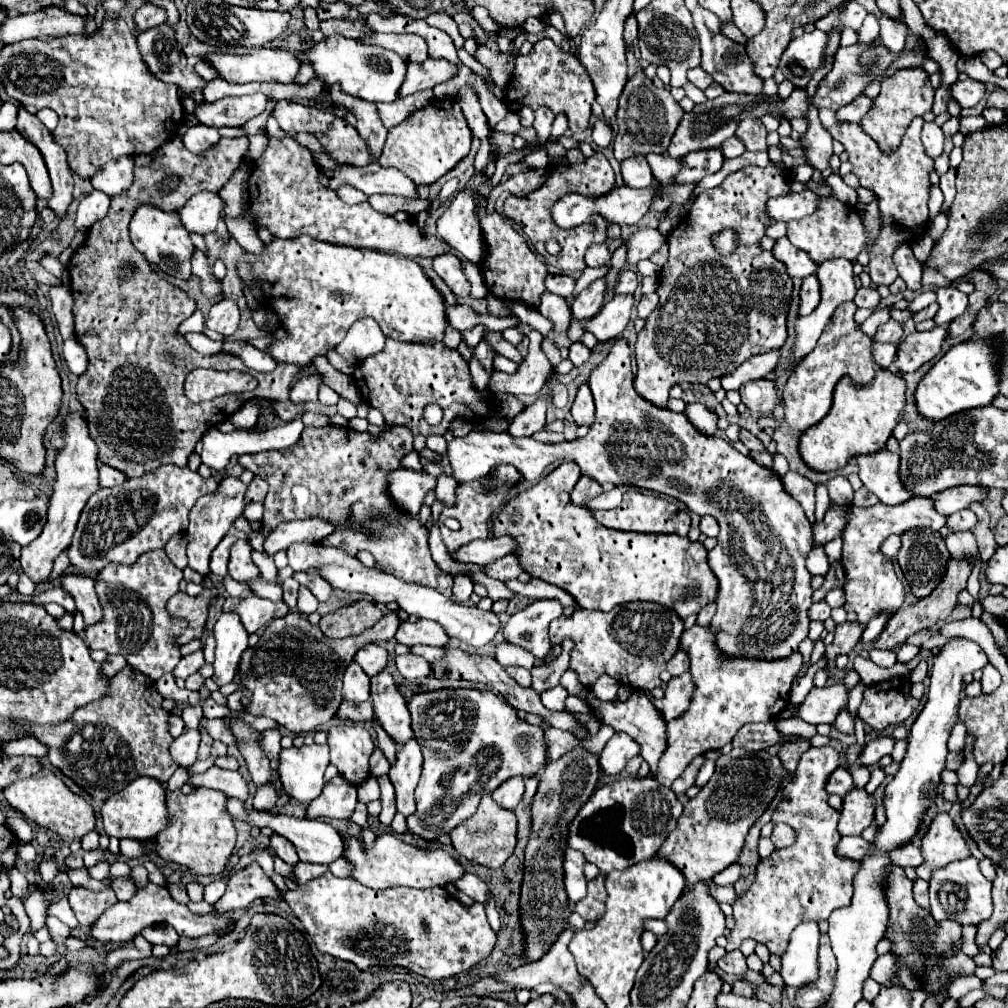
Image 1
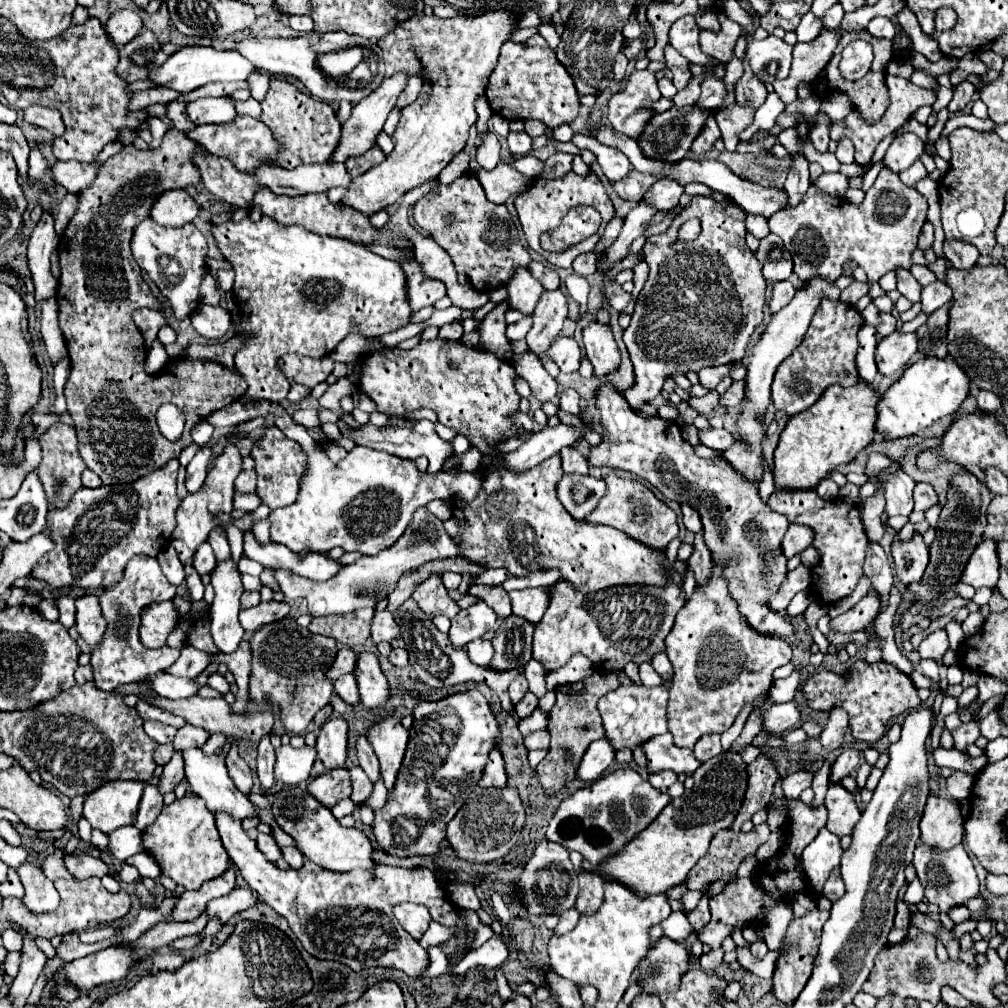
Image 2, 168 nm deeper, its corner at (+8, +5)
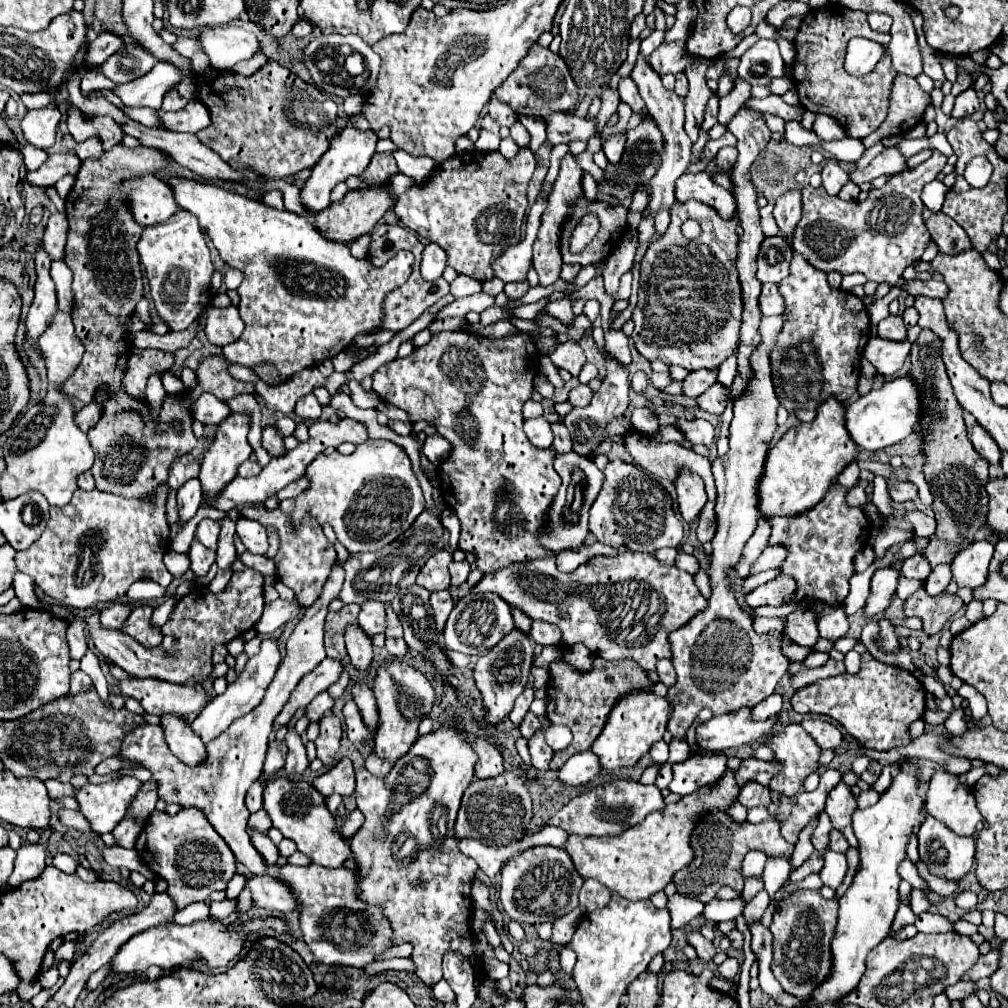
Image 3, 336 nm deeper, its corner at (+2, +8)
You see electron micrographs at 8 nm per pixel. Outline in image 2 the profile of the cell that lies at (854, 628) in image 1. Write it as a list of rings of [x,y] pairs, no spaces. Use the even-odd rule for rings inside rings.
[[[870,592],[852,610],[848,610],[846,614],[842,614],[838,618],[832,618],[830,620],[830,630],[840,632],[840,634],[860,632],[860,630],[870,626],[870,622],[878,616],[880,608],[882,608],[880,598],[876,596],[876,592]]]

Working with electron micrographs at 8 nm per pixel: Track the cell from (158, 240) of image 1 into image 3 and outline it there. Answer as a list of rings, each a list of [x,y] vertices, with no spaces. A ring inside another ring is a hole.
[[[178,211],[170,221],[144,229],[138,241],[138,253],[158,317],[168,325],[168,331],[184,331],[206,311],[210,299],[208,283],[214,271],[206,239],[196,217],[188,211]]]

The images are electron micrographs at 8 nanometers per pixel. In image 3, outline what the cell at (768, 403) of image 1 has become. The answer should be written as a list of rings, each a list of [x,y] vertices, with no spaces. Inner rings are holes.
[[[720,383],[716,385],[710,385],[710,389],[706,389],[706,393],[698,395],[696,399],[698,407],[708,411],[708,413],[716,413],[716,415],[722,415],[724,407],[726,407],[726,395],[724,395],[724,387]]]

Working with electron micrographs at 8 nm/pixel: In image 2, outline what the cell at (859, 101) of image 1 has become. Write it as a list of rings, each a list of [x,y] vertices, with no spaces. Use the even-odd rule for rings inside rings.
[[[818,112],[818,114],[816,114],[816,124],[814,124],[812,132],[810,132],[810,142],[812,142],[814,148],[820,150],[820,152],[826,152],[826,150],[828,150],[830,126],[832,126],[830,116],[824,114],[824,112]]]

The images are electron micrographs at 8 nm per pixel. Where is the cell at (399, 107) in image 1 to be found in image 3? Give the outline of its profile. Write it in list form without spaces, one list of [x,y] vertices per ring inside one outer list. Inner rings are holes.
[[[394,151],[394,159],[398,163],[398,169],[408,175],[412,181],[420,183],[426,181],[434,169],[434,161],[430,157],[410,157],[406,151]]]

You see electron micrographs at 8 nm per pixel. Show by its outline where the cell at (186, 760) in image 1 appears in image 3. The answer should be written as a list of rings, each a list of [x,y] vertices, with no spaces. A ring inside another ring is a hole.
[[[264,639],[260,645],[260,651],[248,659],[246,667],[242,669],[242,673],[238,673],[238,677],[234,679],[234,683],[230,683],[226,687],[226,691],[222,695],[216,695],[204,709],[202,713],[192,721],[192,729],[202,737],[204,743],[212,741],[214,737],[218,737],[224,729],[228,729],[228,725],[232,721],[236,721],[238,717],[250,713],[254,707],[260,705],[266,687],[270,685],[270,681],[274,679],[274,673],[280,665],[280,649],[278,649],[278,641],[276,639]]]

